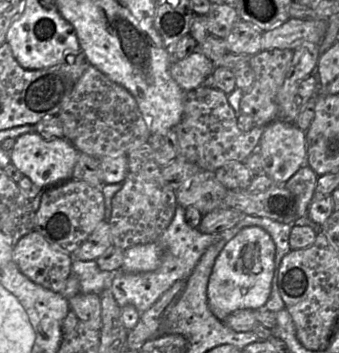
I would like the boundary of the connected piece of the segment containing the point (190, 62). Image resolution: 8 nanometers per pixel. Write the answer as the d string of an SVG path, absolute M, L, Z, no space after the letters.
M194 52L182 60L173 61L170 66L172 78L185 92L203 85L213 70L214 64L200 52Z

